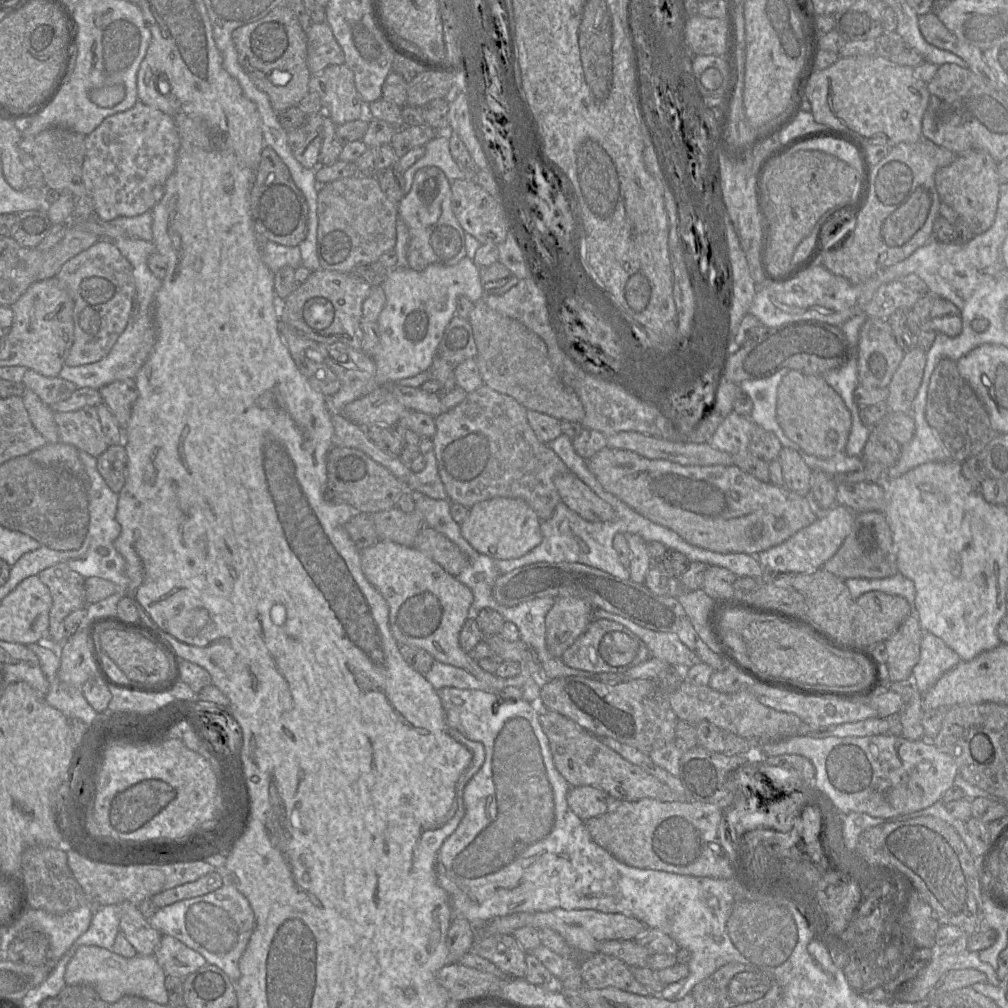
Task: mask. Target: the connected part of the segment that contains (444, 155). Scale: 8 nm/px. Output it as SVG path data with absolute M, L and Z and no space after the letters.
M438 133L425 145L425 154L410 166L404 173L405 195L410 191L416 172L424 167L434 166L441 169L450 181L465 179L465 173L453 160L450 148L448 133Z

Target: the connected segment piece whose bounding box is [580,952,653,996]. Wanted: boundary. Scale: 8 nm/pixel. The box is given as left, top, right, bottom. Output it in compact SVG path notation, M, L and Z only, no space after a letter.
M596 953L580 962L584 986L590 989L615 987L641 996L653 995L633 976L632 969L622 960Z

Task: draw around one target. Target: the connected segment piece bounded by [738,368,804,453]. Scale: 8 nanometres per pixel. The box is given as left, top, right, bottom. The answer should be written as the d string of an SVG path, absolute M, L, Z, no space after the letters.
M782 368L769 377L745 380L738 385L741 392L746 394L753 403L750 414L751 421L763 429L772 432L778 438L781 445L790 446L791 449L793 448L798 453L804 451L796 443L787 438L779 426L776 417L778 387L783 377L789 371L790 369L788 368Z

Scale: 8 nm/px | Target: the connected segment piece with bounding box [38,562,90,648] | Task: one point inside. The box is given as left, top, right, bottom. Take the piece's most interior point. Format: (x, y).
(67, 587)

